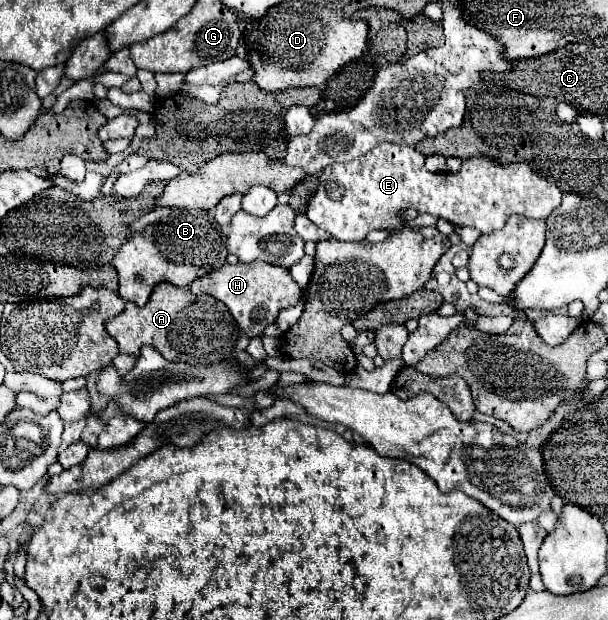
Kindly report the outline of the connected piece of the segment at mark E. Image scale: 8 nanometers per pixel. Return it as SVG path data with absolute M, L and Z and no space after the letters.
M382 143L382 145L374 147L374 149L368 151L366 155L362 155L362 157L350 161L350 163L338 163L338 165L326 167L326 169L320 173L318 191L316 191L316 195L310 199L306 215L308 215L308 219L310 219L312 223L316 223L316 225L322 227L324 231L328 231L334 239L340 239L340 241L362 241L362 239L366 237L366 233L372 231L372 229L388 229L388 231L392 231L392 229L400 227L400 225L402 225L400 213L406 211L406 209L416 209L416 211L420 211L420 213L432 213L432 215L436 215L436 217L440 217L440 219L446 219L446 221L450 221L450 223L454 223L454 225L460 225L460 227L476 227L476 229L480 229L482 233L492 233L492 231L502 229L502 227L506 225L508 217L512 217L512 215L520 215L520 217L526 217L526 219L548 219L548 213L552 213L552 211L560 205L560 201L562 201L562 191L560 191L554 183L546 181L544 177L540 177L540 175L536 175L532 169L528 169L528 163L498 165L498 163L492 163L492 159L488 159L488 157L472 157L472 159L466 159L466 161L462 163L460 173L456 173L456 175L454 175L454 173L430 173L430 171L424 167L424 155L420 155L416 149L412 149L412 147L408 147L408 145Z

